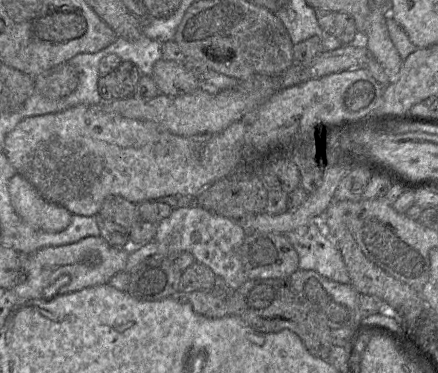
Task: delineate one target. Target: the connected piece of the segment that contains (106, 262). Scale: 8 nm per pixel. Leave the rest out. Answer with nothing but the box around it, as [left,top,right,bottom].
[13,237,130,299]

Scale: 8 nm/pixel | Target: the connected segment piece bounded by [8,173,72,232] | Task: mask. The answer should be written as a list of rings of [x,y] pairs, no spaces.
[[[16,173],[10,179],[8,191],[15,212],[29,225],[47,232],[60,232],[70,224],[72,214],[46,201],[22,175]]]

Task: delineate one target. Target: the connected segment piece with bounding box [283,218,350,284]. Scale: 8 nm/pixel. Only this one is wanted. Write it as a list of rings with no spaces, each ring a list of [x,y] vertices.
[[[323,218],[311,220],[283,235],[298,253],[299,269],[313,270],[334,282],[350,283],[342,255],[323,228]]]

